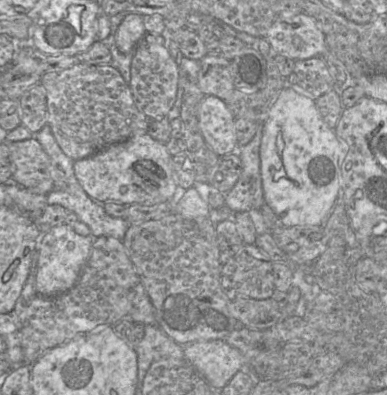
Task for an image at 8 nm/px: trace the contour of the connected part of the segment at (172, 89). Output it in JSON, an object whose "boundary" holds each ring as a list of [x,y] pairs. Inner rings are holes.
{"boundary":[[[146,33],[133,50],[130,67],[130,82],[137,108],[150,120],[160,120],[174,106],[179,83],[179,67],[167,48],[166,39],[160,34]]]}

